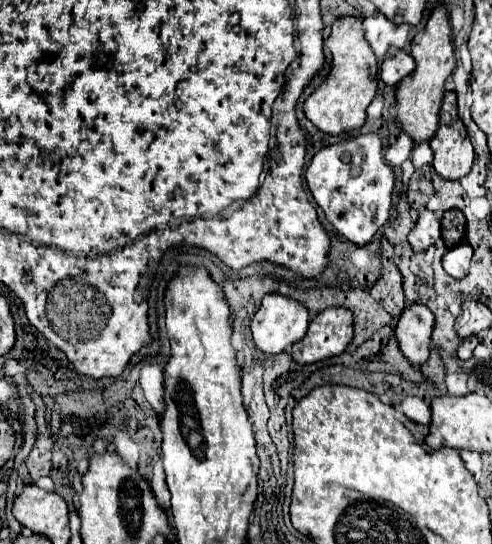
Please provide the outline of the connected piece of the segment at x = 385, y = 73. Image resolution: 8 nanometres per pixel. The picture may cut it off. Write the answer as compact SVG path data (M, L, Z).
M390 48L380 66L380 80L386 86L396 86L396 82L400 82L400 78L410 74L412 70L414 70L414 58L400 48Z

